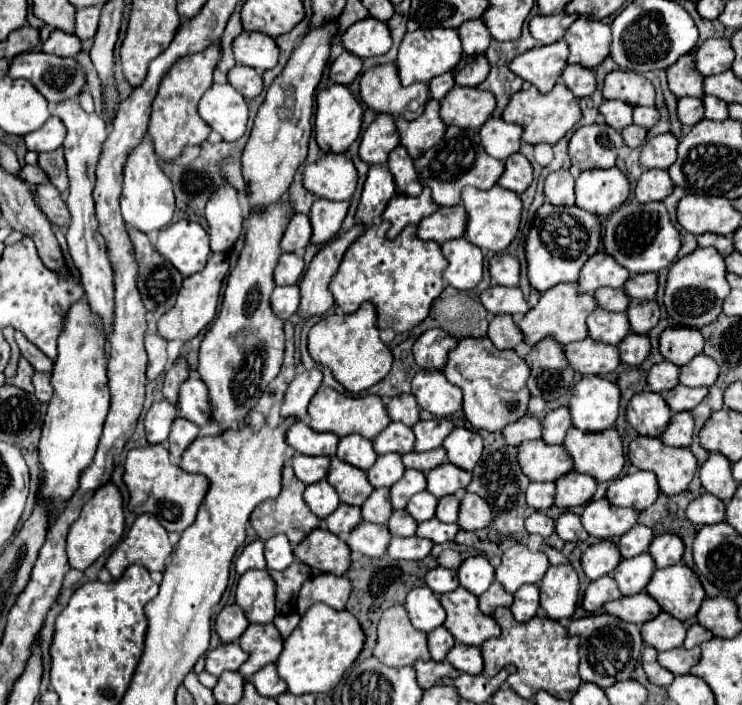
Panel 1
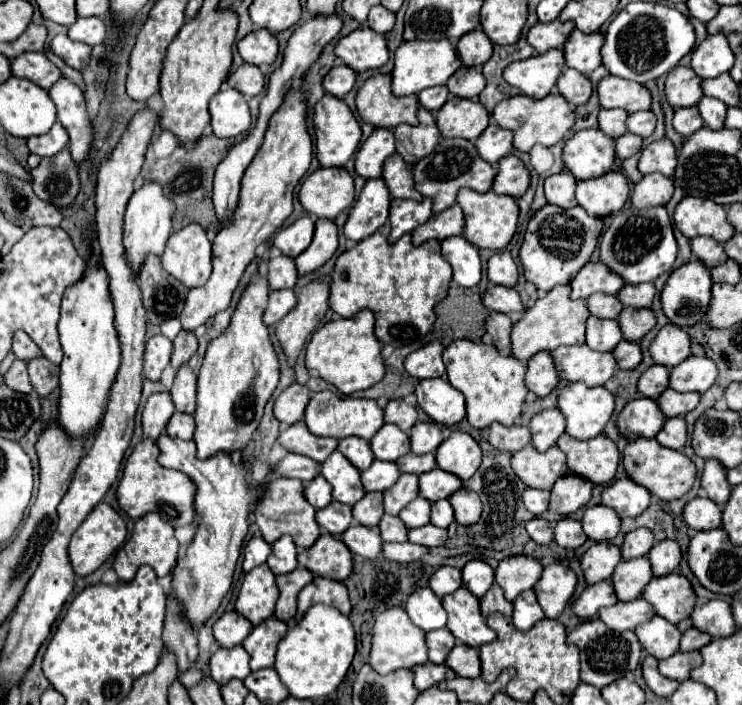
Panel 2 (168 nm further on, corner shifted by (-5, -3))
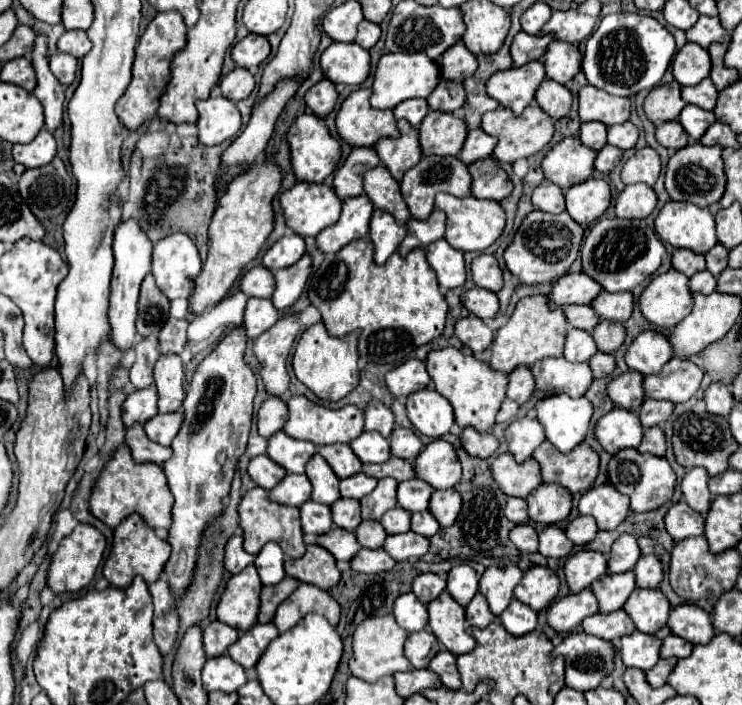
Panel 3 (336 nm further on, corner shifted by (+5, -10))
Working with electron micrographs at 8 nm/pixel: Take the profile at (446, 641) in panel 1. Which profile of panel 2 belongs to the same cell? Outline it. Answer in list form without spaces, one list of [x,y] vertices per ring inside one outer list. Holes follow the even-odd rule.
[[[442,627],[442,629],[426,633],[426,645],[428,645],[430,663],[444,663],[446,655],[454,647],[454,637],[450,635],[446,627]]]

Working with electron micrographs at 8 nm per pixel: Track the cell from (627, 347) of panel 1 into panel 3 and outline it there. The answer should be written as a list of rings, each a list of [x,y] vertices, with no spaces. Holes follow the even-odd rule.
[[[598,352],[594,354],[590,360],[588,360],[592,372],[596,378],[604,378],[604,376],[610,376],[616,368],[616,360],[612,354],[604,354],[604,352]]]

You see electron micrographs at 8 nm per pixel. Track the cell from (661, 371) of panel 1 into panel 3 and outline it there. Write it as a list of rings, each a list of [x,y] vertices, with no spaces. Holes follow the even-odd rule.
[[[626,372],[622,376],[616,376],[610,384],[608,384],[608,396],[610,400],[626,410],[636,412],[638,406],[642,406],[646,394],[642,390],[642,380],[644,376],[640,372]]]

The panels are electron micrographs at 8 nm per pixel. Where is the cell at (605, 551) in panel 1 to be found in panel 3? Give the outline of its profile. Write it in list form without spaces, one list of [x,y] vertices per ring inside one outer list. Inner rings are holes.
[[[580,550],[572,556],[568,556],[564,564],[566,582],[570,586],[570,592],[582,592],[584,588],[590,588],[590,584],[598,578],[602,578],[608,572],[608,562],[600,552]]]

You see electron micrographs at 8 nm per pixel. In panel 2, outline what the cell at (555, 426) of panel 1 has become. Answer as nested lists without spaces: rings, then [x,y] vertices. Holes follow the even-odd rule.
[[[544,409],[532,417],[528,429],[534,447],[546,451],[556,445],[556,439],[564,433],[564,415],[560,415],[558,409]]]

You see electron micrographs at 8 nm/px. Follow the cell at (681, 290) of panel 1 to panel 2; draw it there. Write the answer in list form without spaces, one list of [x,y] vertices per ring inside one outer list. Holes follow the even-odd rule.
[[[700,261],[684,263],[674,269],[662,289],[660,303],[664,315],[678,327],[690,327],[704,321],[710,303],[712,277]]]

